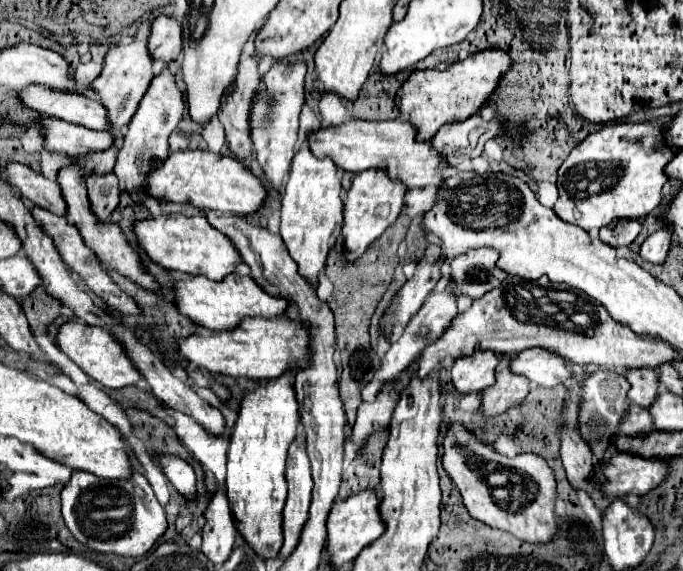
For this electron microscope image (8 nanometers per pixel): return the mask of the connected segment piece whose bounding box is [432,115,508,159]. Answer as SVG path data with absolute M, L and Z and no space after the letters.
M472 115L466 121L446 123L444 127L440 127L440 131L432 139L432 143L446 157L452 157L456 151L464 149L464 157L474 159L482 153L484 143L488 139L494 139L506 131L508 129L504 129L504 125L500 121L486 123L480 115Z

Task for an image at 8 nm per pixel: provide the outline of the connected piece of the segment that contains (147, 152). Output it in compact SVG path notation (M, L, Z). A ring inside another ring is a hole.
M166 65L160 75L156 75L152 79L152 85L148 87L148 93L144 95L144 99L140 101L138 111L134 113L132 121L128 123L128 131L124 137L124 145L120 149L120 153L116 155L116 165L114 165L114 173L118 175L120 181L124 181L124 191L134 199L134 203L144 205L148 199L154 199L146 187L144 181L150 173L150 169L154 169L152 163L156 161L164 161L168 157L168 137L170 133L178 127L182 113L184 113L184 93L176 83L178 73Z

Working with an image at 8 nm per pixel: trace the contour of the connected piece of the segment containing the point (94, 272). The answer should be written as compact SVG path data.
M34 207L34 209L32 209L32 215L40 221L42 229L46 229L48 237L54 241L54 245L56 245L62 261L64 261L72 271L76 271L76 275L80 277L80 281L84 281L84 285L88 285L88 289L90 289L94 295L104 297L104 301L108 301L108 305L112 305L112 309L116 309L116 311L120 311L120 313L124 313L124 315L134 315L134 317L140 317L140 315L142 315L142 309L138 307L138 303L136 303L128 293L124 293L124 291L110 279L110 275L100 267L96 255L84 245L80 231L78 231L74 225L70 225L70 223L66 221L66 217L58 217L58 215L48 213L46 209L40 209L40 207Z

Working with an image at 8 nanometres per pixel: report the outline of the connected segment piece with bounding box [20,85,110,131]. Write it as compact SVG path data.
M30 85L20 93L20 99L26 107L42 115L94 131L110 131L108 111L96 93L94 97L88 97L80 93L56 93L52 89L44 89L42 85Z

